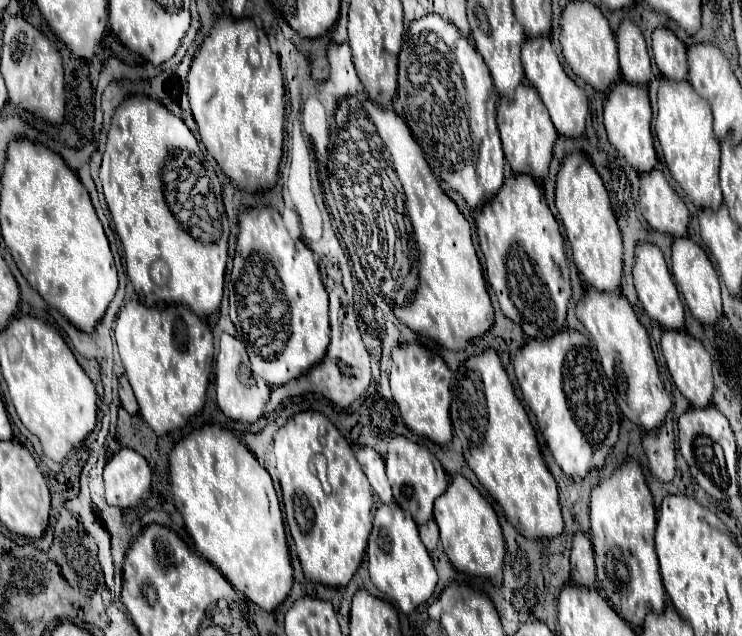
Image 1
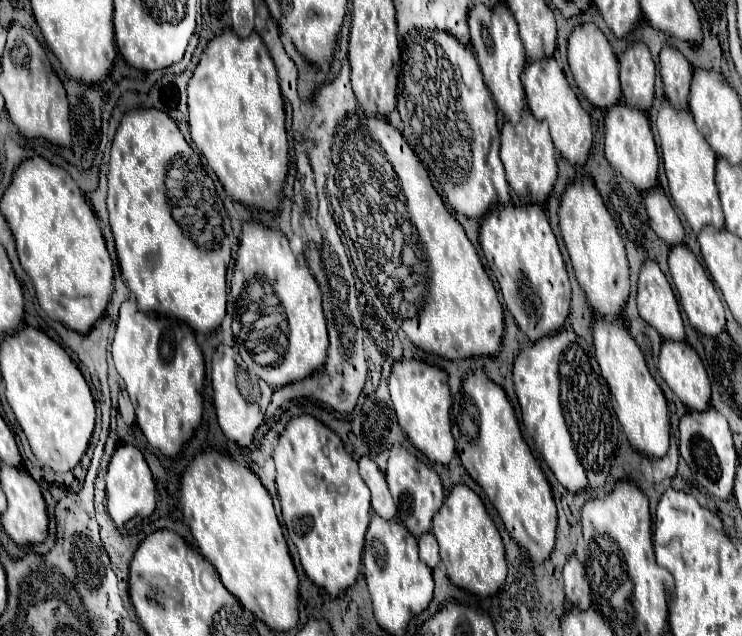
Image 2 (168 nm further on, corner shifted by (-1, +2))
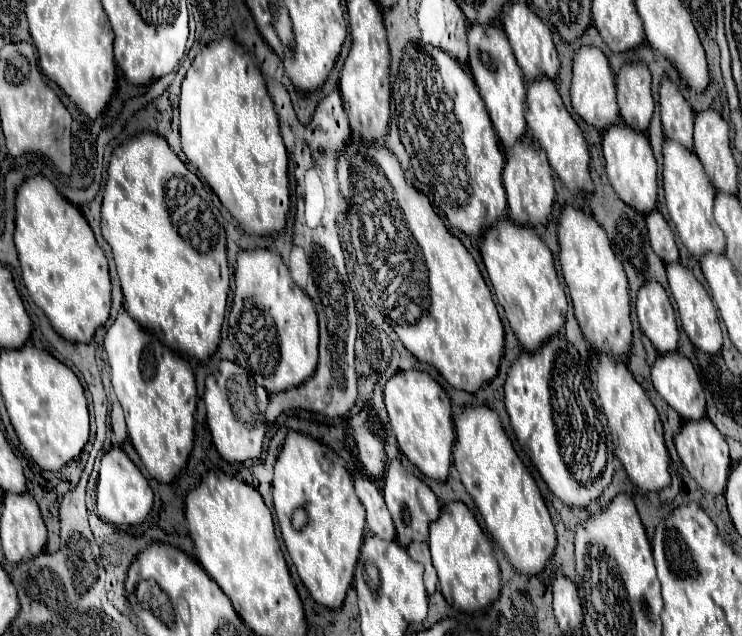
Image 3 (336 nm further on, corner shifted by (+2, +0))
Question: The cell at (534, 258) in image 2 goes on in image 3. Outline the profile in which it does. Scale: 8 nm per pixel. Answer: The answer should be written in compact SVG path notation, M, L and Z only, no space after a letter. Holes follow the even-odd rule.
M510 218L498 220L480 244L480 254L494 286L494 294L506 312L506 318L526 352L538 350L548 338L564 326L568 300L558 282L554 258L532 226L518 226Z

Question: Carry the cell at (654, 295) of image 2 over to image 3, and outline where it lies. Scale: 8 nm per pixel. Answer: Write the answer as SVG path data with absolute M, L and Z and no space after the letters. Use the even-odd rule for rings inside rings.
M646 282L638 290L636 314L642 332L652 340L660 354L674 352L678 348L678 326L670 298L660 282Z

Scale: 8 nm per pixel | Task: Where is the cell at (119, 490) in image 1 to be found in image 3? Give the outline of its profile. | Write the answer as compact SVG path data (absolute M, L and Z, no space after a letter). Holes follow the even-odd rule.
M112 448L102 456L100 476L98 476L98 490L96 490L96 514L116 526L134 526L142 524L146 516L150 514L154 504L154 492L144 478L144 474L138 470L138 466L128 458L128 454L122 448Z

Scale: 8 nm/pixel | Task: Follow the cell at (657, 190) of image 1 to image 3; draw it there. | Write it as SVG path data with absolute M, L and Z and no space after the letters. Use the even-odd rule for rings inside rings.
M654 210L650 214L646 214L646 224L648 224L648 238L650 244L654 248L654 252L668 264L668 262L676 262L678 260L678 246L674 240L674 232L668 226L666 218Z

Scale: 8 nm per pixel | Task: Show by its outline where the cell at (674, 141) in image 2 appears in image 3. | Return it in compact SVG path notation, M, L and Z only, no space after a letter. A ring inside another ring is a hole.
M664 140L662 146L662 156L664 156L664 196L666 196L666 206L670 212L670 220L674 222L684 246L688 248L688 252L696 258L700 258L704 252L722 252L726 248L726 240L724 234L718 226L718 222L714 222L714 196L716 190L710 182L710 178L706 176L700 158L696 156L696 152L688 150L686 146L682 146L676 140Z

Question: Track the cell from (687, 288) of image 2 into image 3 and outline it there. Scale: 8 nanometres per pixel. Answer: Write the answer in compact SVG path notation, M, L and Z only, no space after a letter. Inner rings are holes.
M680 262L666 264L666 270L668 270L670 290L672 290L672 296L676 300L684 332L688 334L688 338L692 340L692 344L696 348L700 348L702 352L708 352L708 354L716 354L722 348L722 328L720 328L720 320L718 320L718 310L714 308L710 294L696 280L696 276L692 274L692 270L688 270L686 266L682 266Z

